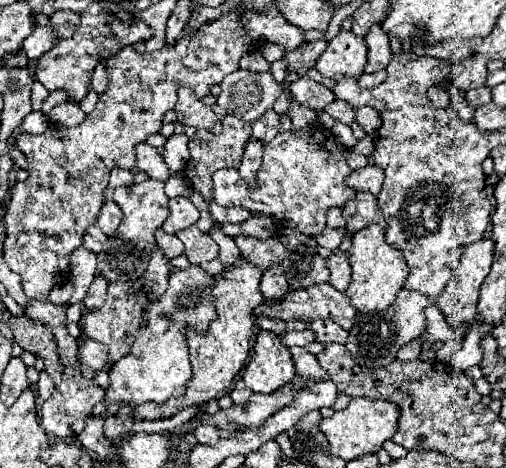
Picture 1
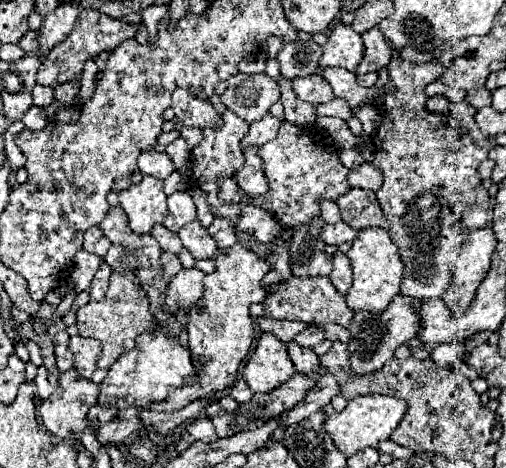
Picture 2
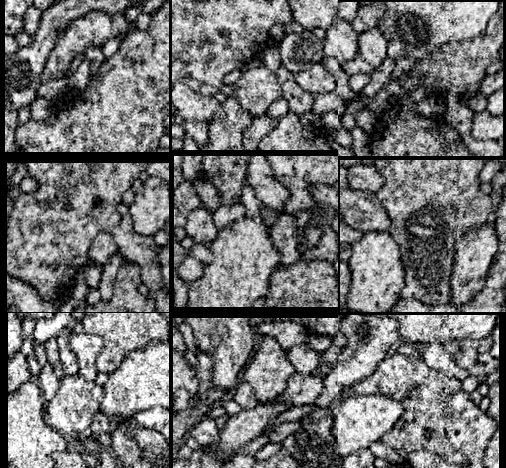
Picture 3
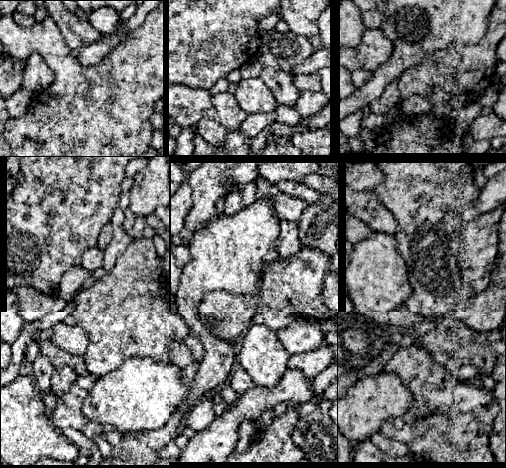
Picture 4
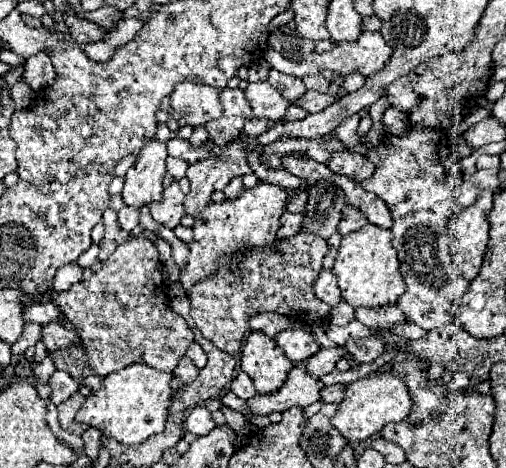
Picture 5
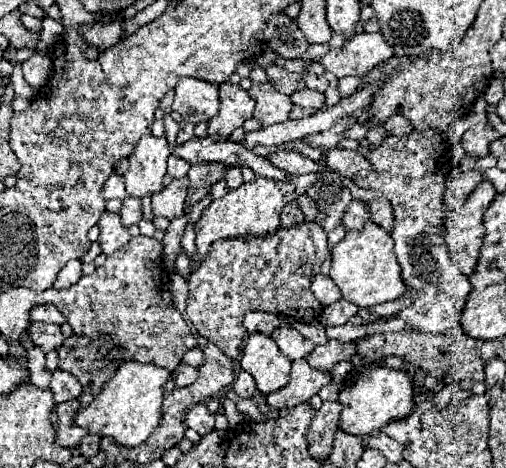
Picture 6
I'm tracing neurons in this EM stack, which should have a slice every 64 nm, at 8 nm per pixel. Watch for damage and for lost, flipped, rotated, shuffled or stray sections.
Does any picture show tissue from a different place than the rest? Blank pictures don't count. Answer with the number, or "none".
none

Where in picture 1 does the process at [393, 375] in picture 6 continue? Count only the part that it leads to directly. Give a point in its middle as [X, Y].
[367, 423]

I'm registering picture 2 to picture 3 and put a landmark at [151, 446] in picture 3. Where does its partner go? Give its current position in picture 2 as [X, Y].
[143, 446]

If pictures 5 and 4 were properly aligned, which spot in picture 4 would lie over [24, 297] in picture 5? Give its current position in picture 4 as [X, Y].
[30, 297]

